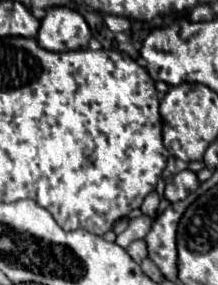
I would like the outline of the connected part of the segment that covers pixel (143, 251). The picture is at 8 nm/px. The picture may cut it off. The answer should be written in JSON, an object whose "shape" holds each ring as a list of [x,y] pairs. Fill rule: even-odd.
{"shape":[[[143,240],[131,242],[129,248],[127,248],[127,252],[129,252],[129,256],[131,256],[137,264],[141,264],[141,260],[147,258],[147,248],[145,248],[145,242],[143,242]]]}

